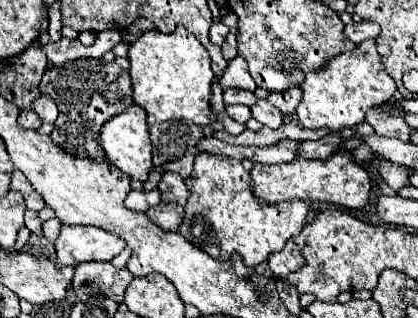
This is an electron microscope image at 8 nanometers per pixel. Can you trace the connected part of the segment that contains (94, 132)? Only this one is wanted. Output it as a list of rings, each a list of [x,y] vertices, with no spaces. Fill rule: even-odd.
[[[79,58],[63,66],[47,68],[41,78],[41,92],[53,98],[59,106],[59,118],[51,132],[51,140],[63,146],[67,154],[107,162],[107,156],[103,156],[99,146],[99,130],[107,118],[121,114],[133,104],[129,70],[123,70],[115,62],[105,62],[103,58]]]

